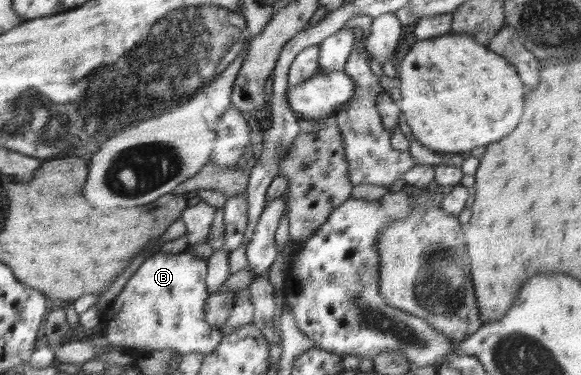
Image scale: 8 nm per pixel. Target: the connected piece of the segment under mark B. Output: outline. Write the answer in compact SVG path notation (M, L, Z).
M187 250L176 254L155 252L127 279L127 284L115 297L110 308L101 315L101 319L105 321L105 326L107 326L104 335L109 341L109 345L118 346L126 352L137 348L143 356L149 356L155 350L166 350L167 348L173 348L182 355L191 352L194 354L214 352L222 344L224 336L221 330L209 327L204 322L204 306L209 297L206 288L207 274L207 262L197 260Z

